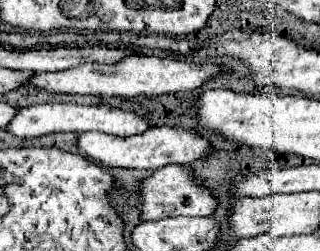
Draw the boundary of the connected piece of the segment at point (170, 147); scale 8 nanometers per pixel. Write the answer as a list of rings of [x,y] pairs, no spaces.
[[[156,126],[146,130],[146,134],[136,136],[112,136],[104,132],[82,132],[78,134],[78,148],[80,152],[100,164],[100,166],[122,166],[122,168],[144,168],[144,170],[158,170],[166,164],[190,164],[200,156],[208,154],[208,140],[188,132],[184,128],[170,128],[170,126]]]

